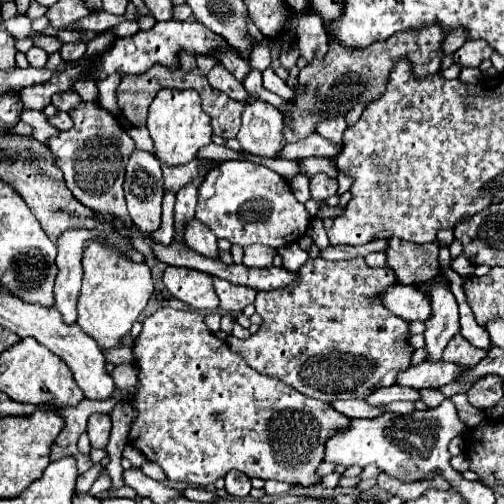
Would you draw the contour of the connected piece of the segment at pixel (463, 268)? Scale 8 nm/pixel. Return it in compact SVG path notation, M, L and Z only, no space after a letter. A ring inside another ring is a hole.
M458 256L456 260L452 260L452 268L454 268L462 278L468 278L468 276L474 274L474 266L472 266L470 260L464 258L464 256Z

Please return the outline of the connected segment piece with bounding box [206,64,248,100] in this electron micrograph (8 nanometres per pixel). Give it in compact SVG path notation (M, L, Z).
M220 64L214 66L206 78L208 78L208 82L210 82L212 88L216 88L216 90L228 94L232 100L246 100L246 98L248 98L248 92L246 92L246 88L242 86L242 82L238 82L238 80L236 80L226 68L222 68Z

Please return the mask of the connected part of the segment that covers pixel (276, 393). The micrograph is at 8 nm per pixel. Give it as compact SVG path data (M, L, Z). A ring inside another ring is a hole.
M158 308L142 322L134 356L140 382L132 402L138 408L138 418L130 430L130 444L150 462L160 464L172 482L206 488L236 468L250 478L272 478L308 488L320 480L316 468L324 458L324 442L334 430L348 428L346 416L330 404L308 398L280 380L252 370L238 354L230 352L226 342L206 328L200 312Z

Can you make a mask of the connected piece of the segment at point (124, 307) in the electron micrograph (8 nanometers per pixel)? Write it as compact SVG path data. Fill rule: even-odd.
M96 242L84 250L82 256L84 280L78 300L78 326L92 336L102 350L122 346L132 324L138 320L140 312L146 308L152 294L150 268L146 264L136 264L120 252L106 250Z

